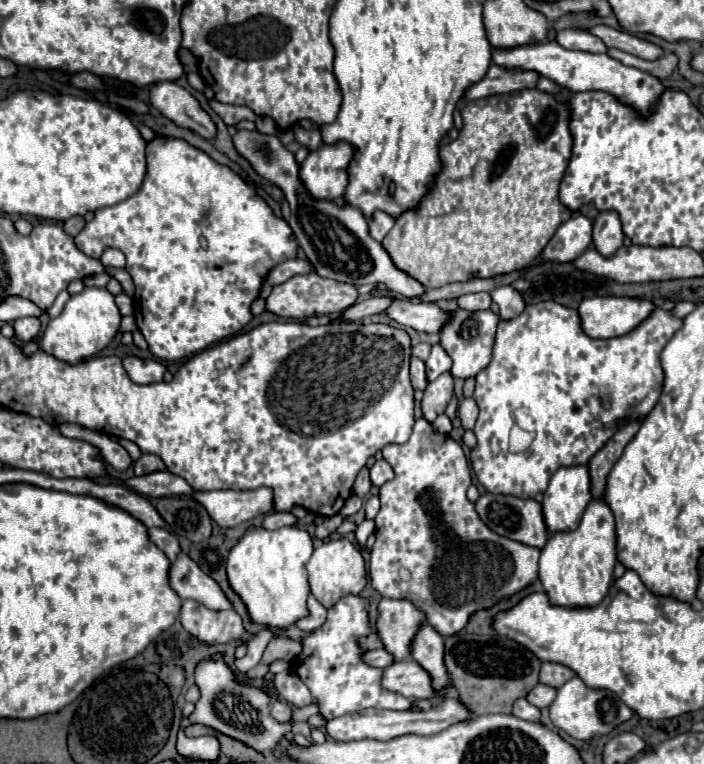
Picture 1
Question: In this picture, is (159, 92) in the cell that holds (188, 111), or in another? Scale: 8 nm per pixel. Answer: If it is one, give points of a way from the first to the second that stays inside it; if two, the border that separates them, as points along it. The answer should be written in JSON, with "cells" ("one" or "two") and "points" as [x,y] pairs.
{"cells":"one","points":[[189,109],[170,93]]}

